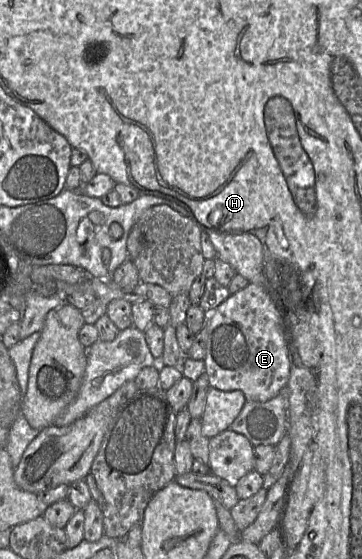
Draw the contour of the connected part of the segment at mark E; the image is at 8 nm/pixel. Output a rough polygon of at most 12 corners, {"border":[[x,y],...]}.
{"border":[[249,283],[209,313],[211,388],[266,402],[291,371],[282,317]]}

